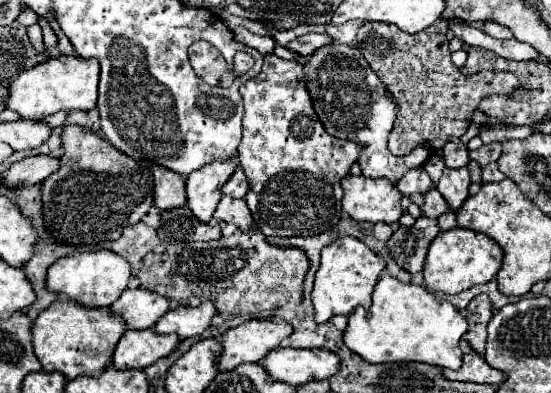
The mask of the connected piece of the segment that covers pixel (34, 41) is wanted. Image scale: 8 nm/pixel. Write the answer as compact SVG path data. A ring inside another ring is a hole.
M33 24L27 28L27 35L32 46L37 50L38 53L44 54L46 52L45 45L43 42L43 34L38 24Z

